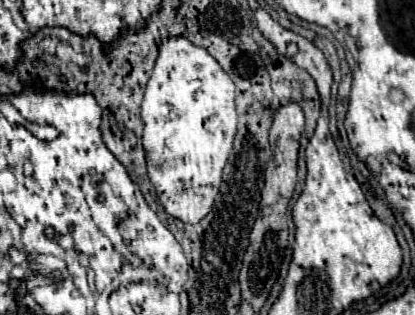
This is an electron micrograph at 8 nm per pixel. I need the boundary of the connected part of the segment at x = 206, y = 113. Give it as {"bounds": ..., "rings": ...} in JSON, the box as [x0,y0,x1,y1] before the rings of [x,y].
{"bounds":[141,38,237,224],"rings":[[[169,38],[159,48],[159,58],[147,82],[141,120],[145,124],[143,146],[147,152],[147,174],[151,184],[155,186],[159,202],[169,216],[179,218],[185,224],[197,224],[213,208],[221,184],[221,174],[233,150],[233,138],[237,134],[235,86],[231,78],[207,50],[197,48],[187,38]]]}

